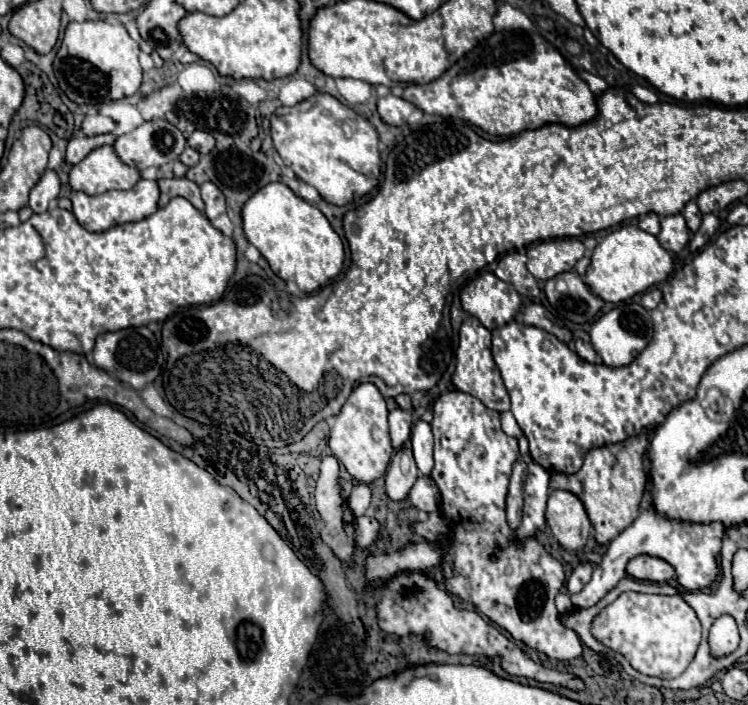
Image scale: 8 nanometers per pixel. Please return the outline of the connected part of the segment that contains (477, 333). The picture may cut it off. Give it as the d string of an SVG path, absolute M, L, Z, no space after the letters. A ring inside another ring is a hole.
M469 317L459 331L459 349L457 349L457 369L453 375L453 383L459 391L477 397L493 411L507 411L509 409L509 393L503 385L499 369L493 361L491 353L491 331L481 325L477 317Z

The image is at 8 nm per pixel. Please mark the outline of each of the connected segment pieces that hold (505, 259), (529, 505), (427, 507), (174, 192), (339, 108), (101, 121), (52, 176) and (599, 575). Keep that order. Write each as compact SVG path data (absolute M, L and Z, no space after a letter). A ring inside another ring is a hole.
M511 251L511 253L507 253L507 255L497 259L497 267L495 267L493 273L501 281L509 279L509 283L515 287L515 291L519 295L523 295L523 297L537 297L541 289L539 289L537 279L527 271L525 261L527 261L527 257L523 253Z
M529 463L529 475L525 481L525 507L523 507L523 523L515 529L517 539L525 539L545 525L545 505L549 496L551 473L537 465Z
M423 475L417 477L417 481L409 493L409 501L419 511L427 511L427 513L439 511L439 491L437 491L437 485L433 483L433 479L423 477Z
M171 177L171 179L159 179L157 183L161 189L159 207L165 207L173 197L185 197L187 201L191 201L193 207L197 207L203 213L203 199L199 195L199 187L193 181Z
M317 93L295 107L279 107L271 117L271 137L283 163L333 205L367 195L381 175L377 129L331 95Z
M93 113L93 115L87 115L83 119L83 125L81 125L81 131L85 135L103 135L103 133L113 133L117 127L117 123L101 113Z
M47 169L29 195L29 207L33 209L33 213L45 213L49 209L49 203L59 197L59 185L61 183L57 173Z
M653 507L641 511L639 517L609 543L603 561L593 571L593 579L583 587L583 591L571 595L571 601L577 609L593 607L625 577L625 567L629 559L643 553L661 557L667 563L671 563L677 571L677 583L681 589L687 591L705 589L717 577L717 555L721 551L723 531L725 531L723 523L691 523L691 521L669 519L667 515L655 511Z

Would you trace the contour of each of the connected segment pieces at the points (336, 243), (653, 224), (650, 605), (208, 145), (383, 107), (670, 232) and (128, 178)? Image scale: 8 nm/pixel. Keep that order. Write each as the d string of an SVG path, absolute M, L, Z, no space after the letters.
M275 181L261 187L247 199L241 217L245 237L269 261L273 273L295 283L303 293L313 293L339 275L345 255L339 235L315 205L295 195L285 183Z
M647 213L641 217L639 221L639 227L651 235L657 235L659 233L659 217L655 213Z
M621 593L615 603L605 607L593 621L593 635L613 651L619 651L637 671L653 675L659 679L675 679L681 675L695 657L695 651L701 641L701 623L695 611L681 595L645 595L645 593Z
M195 131L195 133L189 137L187 143L189 143L189 147L197 149L201 155L211 153L213 147L215 147L215 139L213 139L209 133L205 133L205 131Z
M389 93L387 97L381 97L377 101L377 111L381 115L381 119L389 125L403 125L407 121L407 117L415 111L417 107L409 101L405 101L403 97L395 97L393 93Z
M681 213L661 219L661 233L657 235L657 239L667 251L675 251L675 253L681 251L687 245L689 237L691 235Z
M111 145L93 149L69 173L71 187L87 195L101 195L111 189L133 189L139 179L141 171L125 165Z

